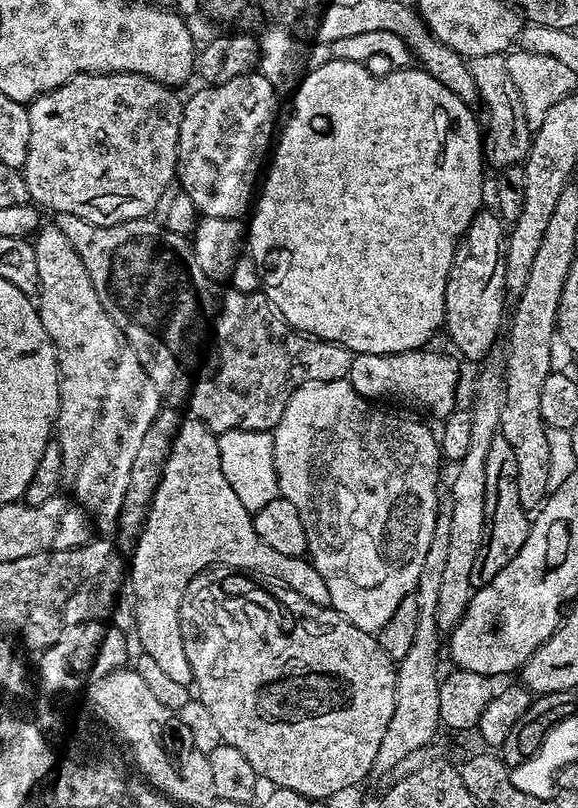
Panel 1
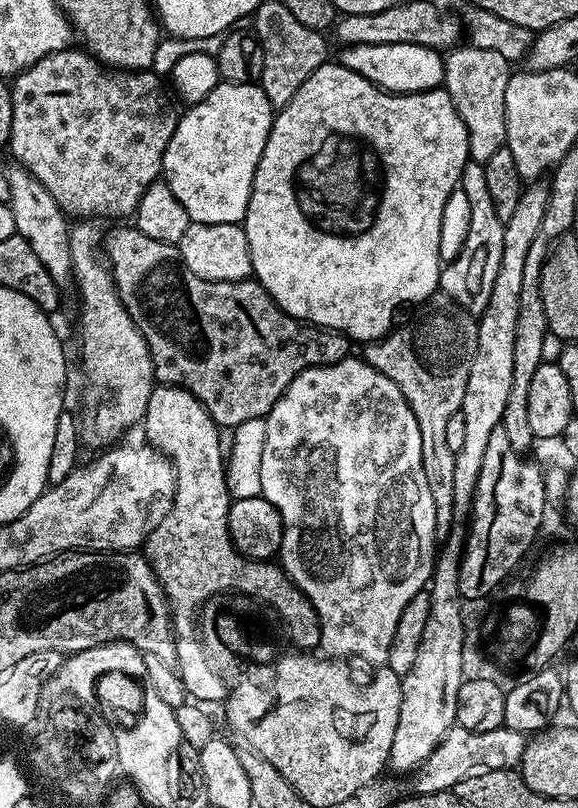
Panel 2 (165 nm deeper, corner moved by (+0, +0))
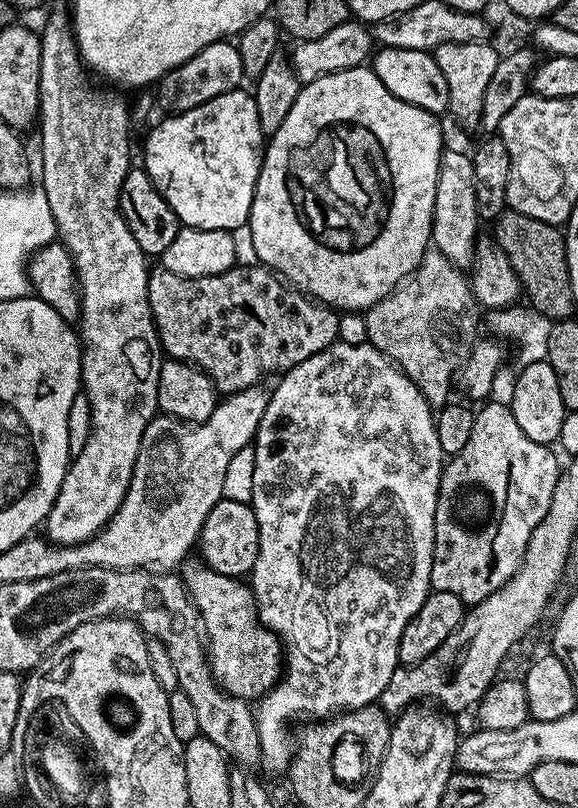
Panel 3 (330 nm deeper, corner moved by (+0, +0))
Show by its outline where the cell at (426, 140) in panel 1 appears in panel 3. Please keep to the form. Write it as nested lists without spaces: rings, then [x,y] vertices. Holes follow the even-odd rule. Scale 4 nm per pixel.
[[[368,66],[326,74],[314,82],[304,84],[298,98],[294,98],[294,106],[290,106],[290,114],[286,114],[282,126],[278,126],[278,130],[267,141],[262,152],[260,173],[246,225],[246,233],[248,232],[249,238],[252,239],[252,248],[256,251],[255,259],[263,267],[271,268],[287,283],[311,296],[313,300],[345,313],[363,313],[382,298],[386,298],[386,294],[393,292],[416,269],[418,262],[422,262],[424,253],[430,248],[440,156],[446,147],[444,136],[440,133],[440,124],[436,120],[439,119],[433,113],[410,102],[402,102],[402,98],[390,94],[378,74]]]

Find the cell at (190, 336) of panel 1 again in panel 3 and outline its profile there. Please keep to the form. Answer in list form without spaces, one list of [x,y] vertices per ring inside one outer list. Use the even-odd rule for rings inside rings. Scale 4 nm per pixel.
[[[251,263],[245,268],[237,266],[220,276],[206,278],[182,278],[178,274],[170,274],[170,270],[163,266],[153,267],[148,273],[152,321],[156,323],[156,332],[160,335],[163,355],[174,360],[185,360],[187,364],[202,369],[220,394],[255,388],[263,381],[260,380],[263,376],[271,372],[283,374],[341,339],[341,313],[337,309],[313,300],[281,279],[271,268]]]

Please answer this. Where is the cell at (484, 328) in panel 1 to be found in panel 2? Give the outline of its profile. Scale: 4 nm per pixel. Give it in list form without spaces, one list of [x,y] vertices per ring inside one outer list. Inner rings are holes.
[[[469,162],[462,170],[458,188],[461,193],[464,191],[464,200],[468,203],[468,229],[464,232],[464,245],[461,246],[460,253],[440,269],[439,291],[458,302],[458,306],[462,306],[462,310],[471,316],[479,317],[486,310],[486,302],[490,302],[494,278],[498,278],[498,266],[502,262],[504,221],[498,218],[494,202],[490,202],[483,164]]]

